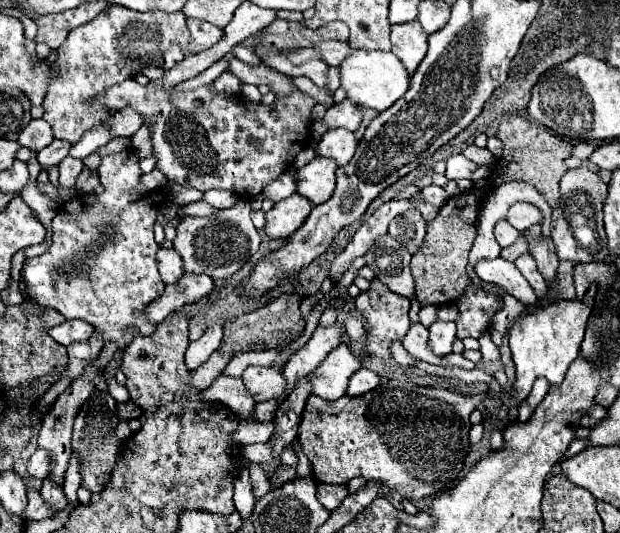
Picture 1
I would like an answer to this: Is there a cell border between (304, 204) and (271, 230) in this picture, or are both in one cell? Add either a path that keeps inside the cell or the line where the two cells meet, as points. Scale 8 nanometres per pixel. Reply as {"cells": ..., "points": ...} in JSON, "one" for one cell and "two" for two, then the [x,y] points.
{"cells":"one","points":[[294,214]]}

